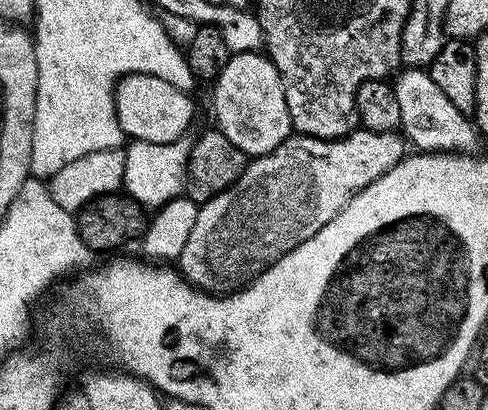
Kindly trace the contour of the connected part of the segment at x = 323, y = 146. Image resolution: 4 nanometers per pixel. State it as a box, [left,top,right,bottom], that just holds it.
[178,127,404,295]

